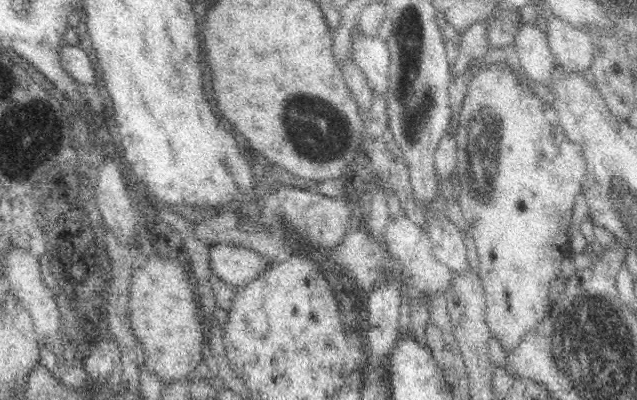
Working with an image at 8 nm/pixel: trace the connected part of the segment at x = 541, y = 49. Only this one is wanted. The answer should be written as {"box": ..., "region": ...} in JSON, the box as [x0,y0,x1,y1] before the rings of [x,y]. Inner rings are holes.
{"box":[514,23,555,87],"region":[[[522,23],[514,36],[519,68],[535,87],[549,82],[555,66],[544,29],[535,24]]]}

